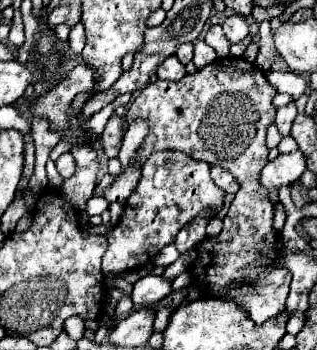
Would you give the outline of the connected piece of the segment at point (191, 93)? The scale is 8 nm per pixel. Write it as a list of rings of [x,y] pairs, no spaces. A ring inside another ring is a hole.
[[[218,58],[212,64],[204,66],[196,74],[186,74],[178,82],[168,82],[168,80],[156,80],[148,84],[144,90],[140,90],[138,98],[134,98],[128,104],[126,112],[126,122],[132,124],[134,120],[142,118],[148,122],[148,136],[144,138],[142,146],[138,152],[132,156],[132,164],[140,168],[146,158],[152,152],[158,150],[180,150],[194,160],[204,160],[212,162],[212,166],[220,166],[228,170],[240,184],[240,192],[234,196],[232,206],[224,218],[224,228],[218,236],[214,238],[204,238],[198,244],[198,264],[190,268],[192,280],[202,284],[202,290],[224,290],[226,294],[222,298],[234,298],[240,302],[240,306],[250,314],[250,318],[256,324],[266,322],[268,318],[278,316],[284,310],[286,296],[290,290],[290,280],[292,274],[284,268],[268,268],[270,260],[276,260],[280,250],[278,250],[278,232],[272,228],[272,218],[274,218],[274,208],[268,200],[268,192],[260,188],[260,168],[268,162],[268,148],[266,148],[266,128],[274,122],[276,108],[272,104],[272,98],[276,96],[276,88],[268,82],[266,72],[262,72],[258,66],[246,62],[244,58]],[[234,280],[252,280],[250,284],[242,288],[228,288],[230,282]]]

